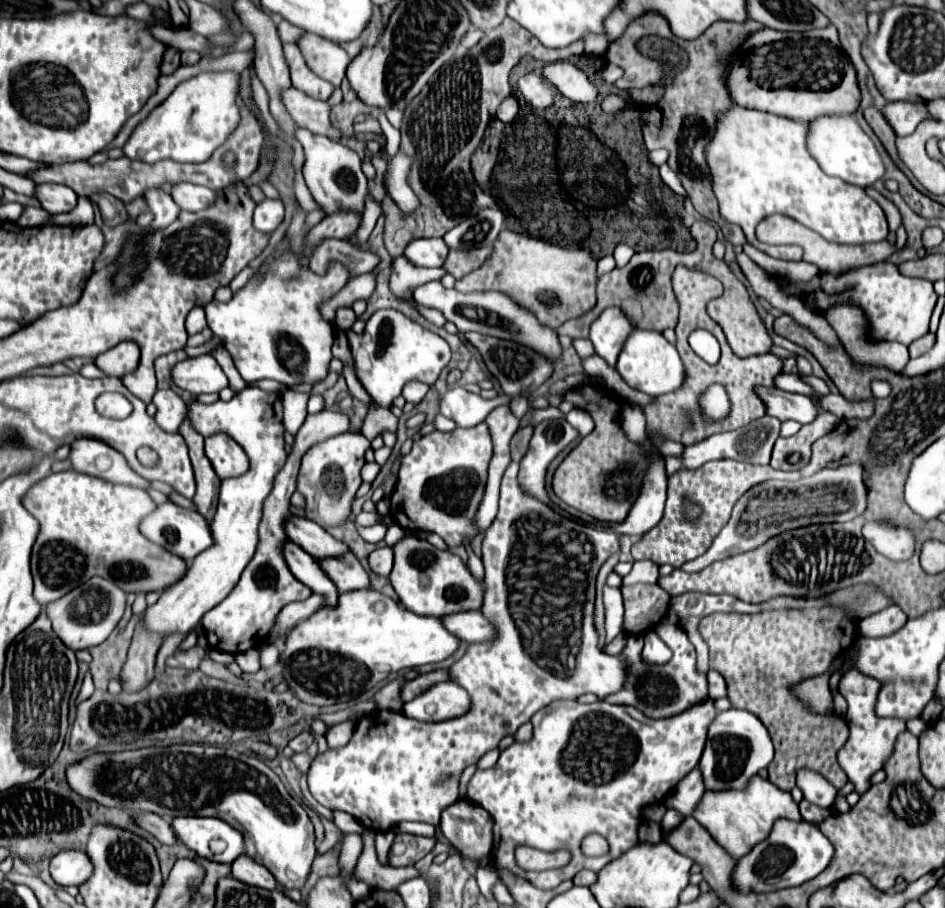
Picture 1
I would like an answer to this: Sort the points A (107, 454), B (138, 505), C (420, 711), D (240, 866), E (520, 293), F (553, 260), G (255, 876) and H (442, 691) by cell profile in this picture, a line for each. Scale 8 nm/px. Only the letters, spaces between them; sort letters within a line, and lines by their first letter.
A
B
C H
D G
E F

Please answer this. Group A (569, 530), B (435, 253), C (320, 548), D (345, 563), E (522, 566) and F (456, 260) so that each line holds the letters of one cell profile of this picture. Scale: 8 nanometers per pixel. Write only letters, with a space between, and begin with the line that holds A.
A E
B
C
D
F

